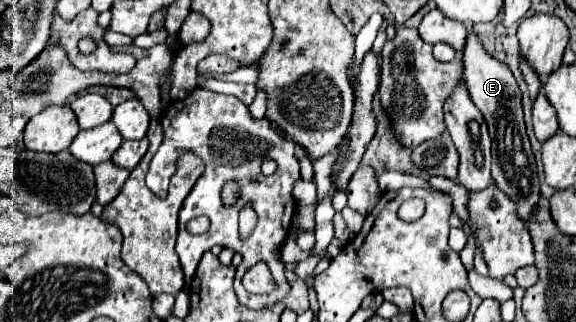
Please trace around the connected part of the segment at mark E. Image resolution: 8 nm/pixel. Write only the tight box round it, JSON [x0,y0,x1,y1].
[463,30,539,220]

